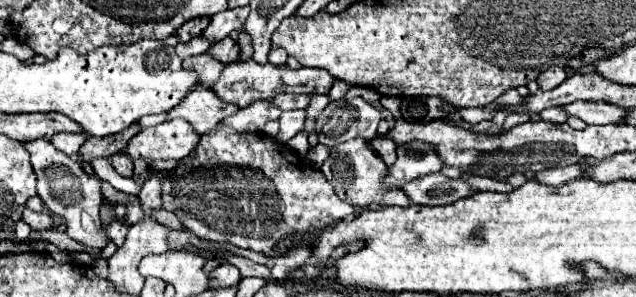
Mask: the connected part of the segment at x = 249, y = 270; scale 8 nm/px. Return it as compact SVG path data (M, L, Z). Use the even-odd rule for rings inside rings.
M237 255L237 259L233 259L231 263L233 263L235 267L239 267L239 271L241 271L243 277L263 277L263 279L267 279L267 275L269 275L269 267L267 267L267 265L251 263L249 259L245 259L245 257L241 257L241 255Z

